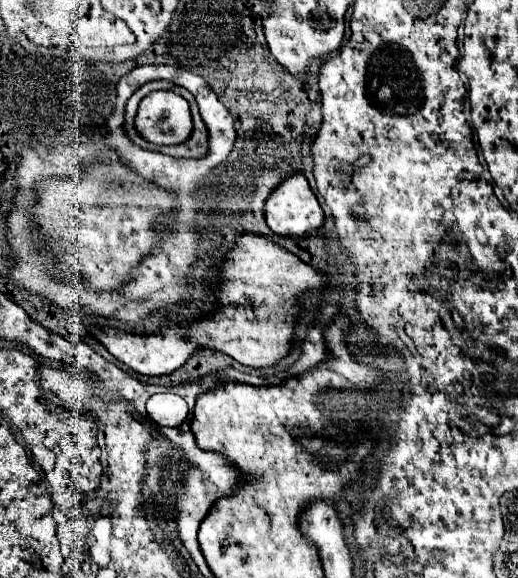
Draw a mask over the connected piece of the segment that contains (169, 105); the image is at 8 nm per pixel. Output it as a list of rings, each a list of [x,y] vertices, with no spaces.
[[[171,90],[151,92],[139,104],[135,128],[147,142],[181,144],[193,130],[189,104]]]

